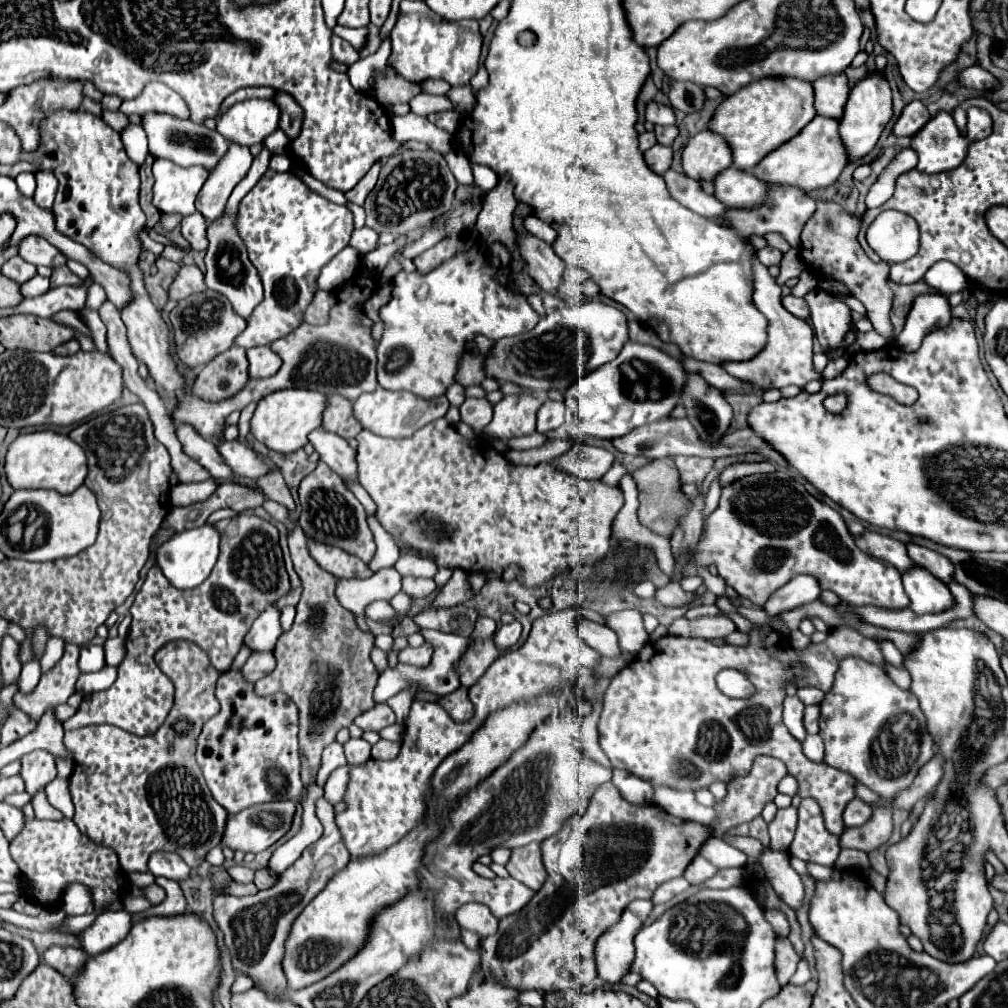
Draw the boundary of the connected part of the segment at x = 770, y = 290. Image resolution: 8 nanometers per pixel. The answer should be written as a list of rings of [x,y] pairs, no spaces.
[[[752,252],[752,274],[754,274],[754,306],[766,316],[768,320],[768,342],[762,348],[762,352],[758,352],[752,360],[742,360],[742,362],[732,362],[726,360],[722,364],[722,368],[732,374],[738,376],[742,380],[748,380],[756,386],[760,386],[762,390],[770,390],[770,388],[782,388],[788,384],[796,384],[800,388],[804,388],[804,384],[808,384],[810,380],[820,380],[822,376],[818,372],[814,372],[812,368],[812,340],[814,340],[814,330],[810,328],[810,324],[802,318],[796,318],[794,314],[790,314],[784,306],[782,306],[782,290],[776,284],[776,280],[770,276],[768,268],[758,260],[756,252]]]

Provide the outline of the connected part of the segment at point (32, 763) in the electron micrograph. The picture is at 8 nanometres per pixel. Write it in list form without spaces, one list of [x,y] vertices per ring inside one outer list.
[[[35,750],[21,758],[20,776],[26,782],[26,792],[34,796],[56,778],[54,757],[45,750]]]

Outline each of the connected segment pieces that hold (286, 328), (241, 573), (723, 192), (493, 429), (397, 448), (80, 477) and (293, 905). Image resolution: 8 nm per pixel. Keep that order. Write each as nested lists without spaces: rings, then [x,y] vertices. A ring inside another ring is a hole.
[[[266,170],[266,174],[258,180],[258,184],[242,198],[236,218],[236,230],[240,238],[244,240],[248,248],[250,262],[260,274],[260,280],[264,284],[264,300],[256,306],[252,316],[248,318],[246,330],[234,340],[236,346],[242,348],[254,348],[254,346],[266,346],[292,330],[296,330],[304,322],[304,310],[314,300],[314,294],[318,290],[318,274],[320,270],[342,250],[348,246],[352,236],[354,214],[346,206],[338,206],[322,198],[320,194],[312,192],[296,174],[292,172],[274,172]]]
[[[238,514],[236,518],[220,520],[214,526],[222,534],[220,556],[210,576],[200,586],[178,590],[168,584],[158,568],[150,568],[130,608],[132,624],[126,638],[126,658],[118,666],[116,682],[108,690],[92,694],[88,702],[84,700],[76,714],[62,724],[64,730],[106,722],[138,736],[156,732],[174,702],[174,684],[156,666],[156,650],[170,640],[184,638],[206,650],[214,668],[228,672],[234,656],[242,648],[250,624],[266,606],[276,604],[290,592],[278,544],[278,530],[272,522],[254,514]]]
[[[726,168],[712,184],[714,196],[726,204],[726,208],[752,210],[758,208],[758,204],[764,204],[768,198],[766,184],[762,184],[750,172],[734,172],[734,168]]]
[[[530,392],[504,396],[494,406],[494,418],[486,426],[484,434],[496,438],[526,436],[536,430],[536,412],[542,406],[542,400]]]
[[[444,418],[426,424],[424,428],[420,428],[410,438],[386,438],[386,436],[378,436],[370,430],[362,430],[356,436],[356,440],[358,440],[358,452],[356,452],[358,478],[360,478],[360,484],[366,488],[366,492],[370,494],[370,498],[376,502],[378,522],[394,538],[398,548],[408,546],[408,548],[416,550],[414,554],[420,556],[420,558],[434,558],[436,566],[440,566],[440,568],[450,568],[450,570],[460,568],[460,570],[470,572],[470,574],[472,572],[482,572],[482,574],[498,572],[498,574],[504,574],[504,570],[508,566],[518,566],[518,576],[516,578],[522,582],[522,586],[540,588],[542,584],[552,580],[558,572],[598,562],[600,558],[606,556],[608,548],[610,548],[610,526],[612,526],[614,516],[624,506],[624,494],[622,494],[620,486],[610,486],[602,480],[578,480],[576,476],[570,476],[568,472],[556,468],[552,462],[542,462],[542,464],[536,464],[536,466],[512,464],[512,462],[506,460],[506,456],[502,452],[492,448],[486,440],[482,440],[482,438],[472,438],[470,440],[470,438],[464,438],[462,434],[458,434],[456,428],[450,426]]]
[[[40,430],[40,432],[20,434],[10,444],[6,452],[4,472],[14,490],[50,488],[60,494],[72,494],[78,486],[82,486],[88,468],[86,468],[86,456],[76,442],[72,442],[64,434],[56,434],[52,430]]]
[[[320,798],[316,804],[316,816],[324,826],[322,838],[308,846],[302,856],[286,872],[280,874],[274,886],[252,896],[238,898],[230,894],[220,894],[214,898],[214,920],[224,934],[224,944],[230,950],[236,974],[250,976],[254,980],[254,986],[272,1000],[286,1000],[288,984],[282,972],[282,952],[292,922],[312,902],[312,898],[324,890],[328,880],[344,870],[350,862],[350,854],[340,838],[340,830],[334,824],[332,804]]]

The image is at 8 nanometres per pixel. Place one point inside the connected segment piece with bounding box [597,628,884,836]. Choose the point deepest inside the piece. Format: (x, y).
(667, 722)

